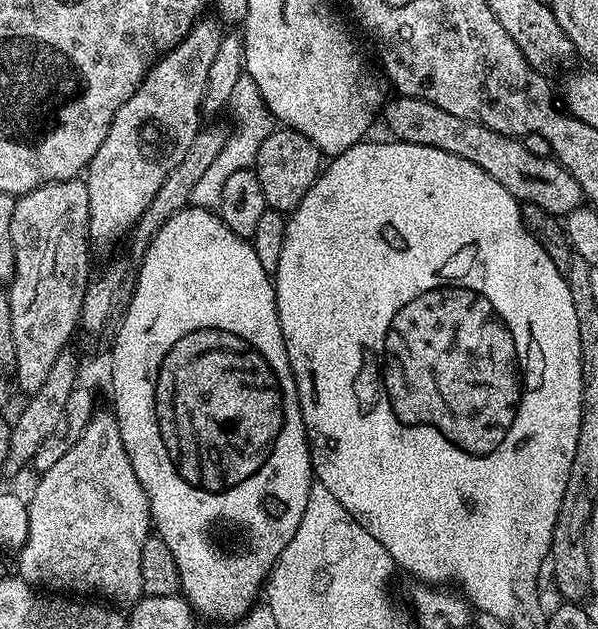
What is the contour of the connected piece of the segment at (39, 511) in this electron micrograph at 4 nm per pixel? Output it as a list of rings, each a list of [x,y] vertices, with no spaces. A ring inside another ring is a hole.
[[[96,412],[92,415],[89,423],[86,424],[85,431],[82,432],[73,447],[52,468],[39,475],[40,483],[36,486],[36,491],[33,492],[32,498],[27,499],[28,515],[30,516],[30,532],[26,536],[26,544],[19,550],[18,558],[20,558],[20,568],[16,570],[17,575],[24,582],[30,583],[32,586],[49,590],[52,592],[61,592],[64,594],[79,594],[79,595],[96,595],[105,601],[114,603],[117,607],[131,608],[145,597],[144,589],[142,588],[142,568],[141,556],[142,545],[145,540],[150,537],[152,530],[151,514],[149,512],[149,500],[142,488],[142,484],[138,481],[138,476],[134,473],[133,464],[126,453],[126,448],[122,442],[120,425],[116,422],[115,413],[101,414]]]

